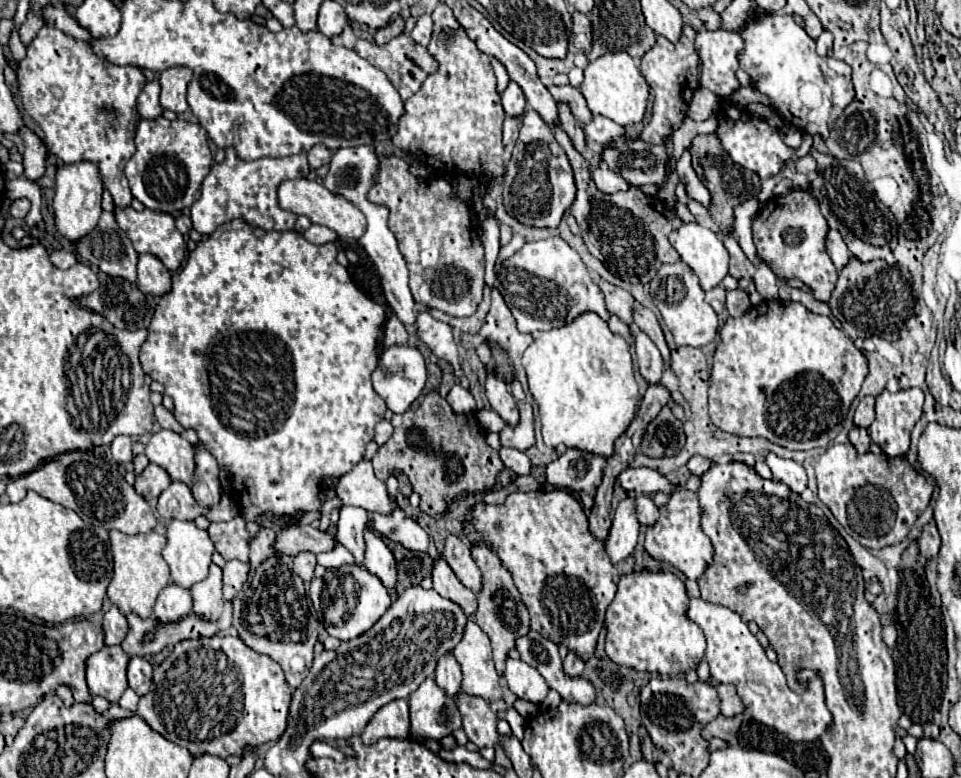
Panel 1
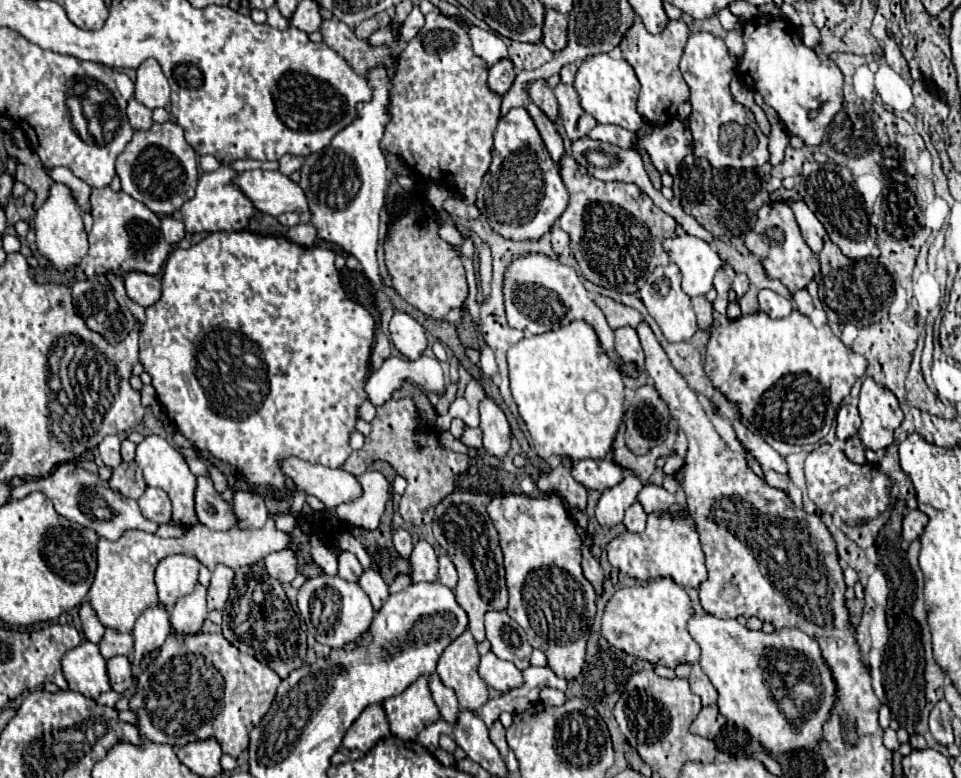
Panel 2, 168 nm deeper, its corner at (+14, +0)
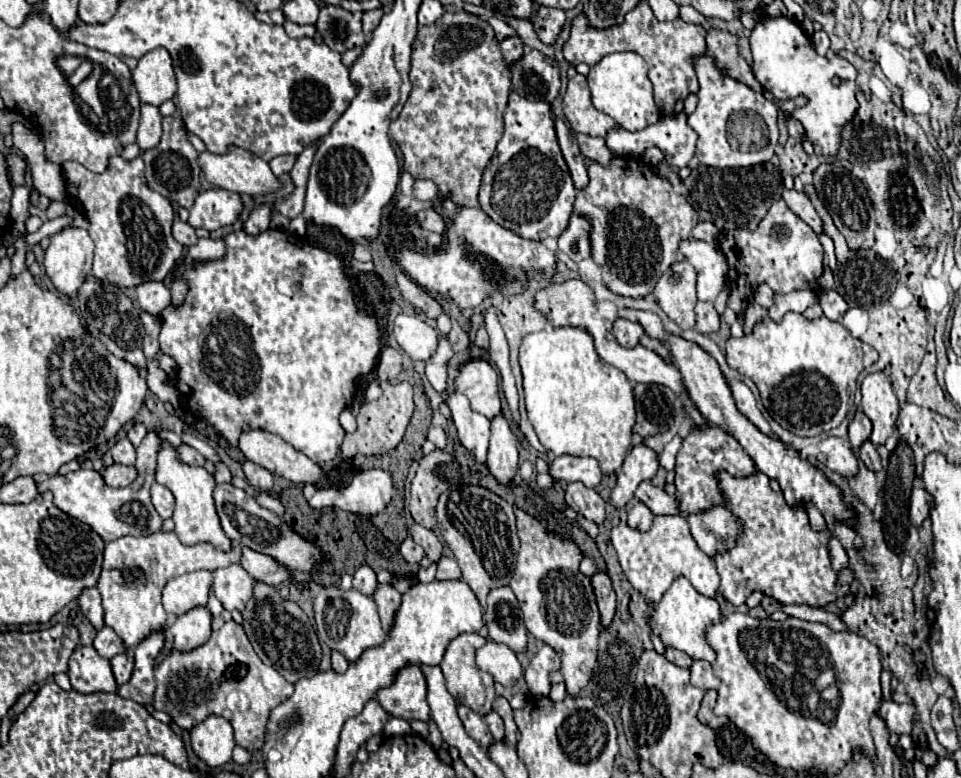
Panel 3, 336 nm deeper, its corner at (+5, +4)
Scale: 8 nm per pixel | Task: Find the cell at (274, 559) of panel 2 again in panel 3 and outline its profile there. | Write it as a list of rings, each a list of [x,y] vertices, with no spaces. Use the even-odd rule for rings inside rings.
[[[243,547],[241,551],[241,567],[255,579],[273,587],[279,587],[283,581],[289,579],[289,571],[285,567],[281,567],[275,559],[257,553],[249,547]]]

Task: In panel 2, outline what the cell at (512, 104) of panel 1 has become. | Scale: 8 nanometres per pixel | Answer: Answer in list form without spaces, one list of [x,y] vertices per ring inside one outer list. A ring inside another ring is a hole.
[[[508,59],[498,61],[498,63],[490,69],[490,73],[488,73],[488,87],[490,87],[496,95],[502,97],[502,95],[510,89],[514,77],[516,77],[516,73],[514,73],[512,61],[508,61]]]

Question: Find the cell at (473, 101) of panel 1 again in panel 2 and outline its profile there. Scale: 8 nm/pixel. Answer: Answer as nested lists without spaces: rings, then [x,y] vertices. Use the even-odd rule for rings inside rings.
[[[428,13],[424,27],[404,47],[392,79],[392,97],[388,103],[390,121],[384,127],[380,147],[406,161],[406,165],[432,181],[452,181],[464,203],[476,203],[476,191],[490,165],[492,137],[500,115],[500,97],[488,89],[488,67],[474,55],[468,31],[442,13]]]

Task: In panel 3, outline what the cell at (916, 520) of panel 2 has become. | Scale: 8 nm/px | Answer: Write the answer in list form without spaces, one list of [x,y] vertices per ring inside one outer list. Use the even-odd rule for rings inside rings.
[[[915,485],[913,487],[913,493],[911,493],[911,503],[909,503],[909,519],[913,525],[921,525],[923,519],[929,517],[929,511],[931,511],[931,497],[929,493],[921,487],[921,485]]]

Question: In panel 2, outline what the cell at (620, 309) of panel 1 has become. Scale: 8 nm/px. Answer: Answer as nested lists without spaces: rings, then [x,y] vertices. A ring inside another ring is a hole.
[[[596,295],[596,305],[602,309],[602,313],[606,315],[606,321],[612,329],[620,329],[620,327],[636,327],[642,317],[636,309],[628,307],[628,305],[622,305],[620,301],[614,301],[610,297],[604,297],[604,295]]]

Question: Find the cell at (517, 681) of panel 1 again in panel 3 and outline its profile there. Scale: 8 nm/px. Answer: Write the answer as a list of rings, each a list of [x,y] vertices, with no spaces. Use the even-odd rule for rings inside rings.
[[[495,641],[485,643],[477,651],[475,663],[481,671],[491,673],[493,679],[503,687],[511,687],[517,679],[523,677],[523,667],[517,655],[507,645],[497,645]]]

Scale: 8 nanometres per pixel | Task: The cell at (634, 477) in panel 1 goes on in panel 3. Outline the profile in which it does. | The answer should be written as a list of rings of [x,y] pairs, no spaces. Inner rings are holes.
[[[563,455],[563,457],[555,457],[551,463],[547,463],[547,467],[549,467],[549,475],[555,481],[563,481],[563,483],[581,481],[585,487],[597,487],[603,479],[599,463],[589,457],[581,459],[581,457]]]

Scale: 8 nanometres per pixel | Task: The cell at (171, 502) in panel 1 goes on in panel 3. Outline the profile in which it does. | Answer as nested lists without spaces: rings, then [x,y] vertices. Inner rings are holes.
[[[153,483],[151,487],[151,499],[153,499],[153,505],[157,509],[157,513],[161,515],[161,519],[169,519],[173,515],[173,507],[175,507],[175,497],[173,493],[159,485],[159,483]]]

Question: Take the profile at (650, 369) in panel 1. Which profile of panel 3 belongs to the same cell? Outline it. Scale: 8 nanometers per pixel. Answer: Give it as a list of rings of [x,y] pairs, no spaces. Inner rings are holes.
[[[615,319],[613,321],[613,335],[615,335],[617,343],[623,347],[635,347],[643,333],[645,331],[637,323],[631,323],[627,319]]]

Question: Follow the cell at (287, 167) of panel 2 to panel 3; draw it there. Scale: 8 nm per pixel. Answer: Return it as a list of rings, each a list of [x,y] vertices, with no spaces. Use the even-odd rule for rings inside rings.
[[[281,155],[281,157],[275,157],[273,161],[269,161],[269,167],[279,177],[283,173],[289,173],[291,167],[293,167],[293,163],[295,163],[295,157],[293,155]]]

